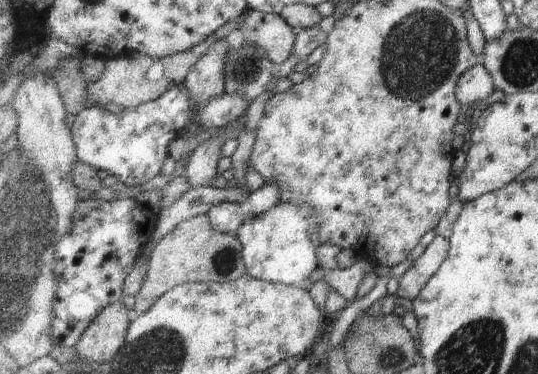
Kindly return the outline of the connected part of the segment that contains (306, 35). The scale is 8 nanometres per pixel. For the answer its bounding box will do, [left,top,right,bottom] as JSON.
[280,27,327,77]

